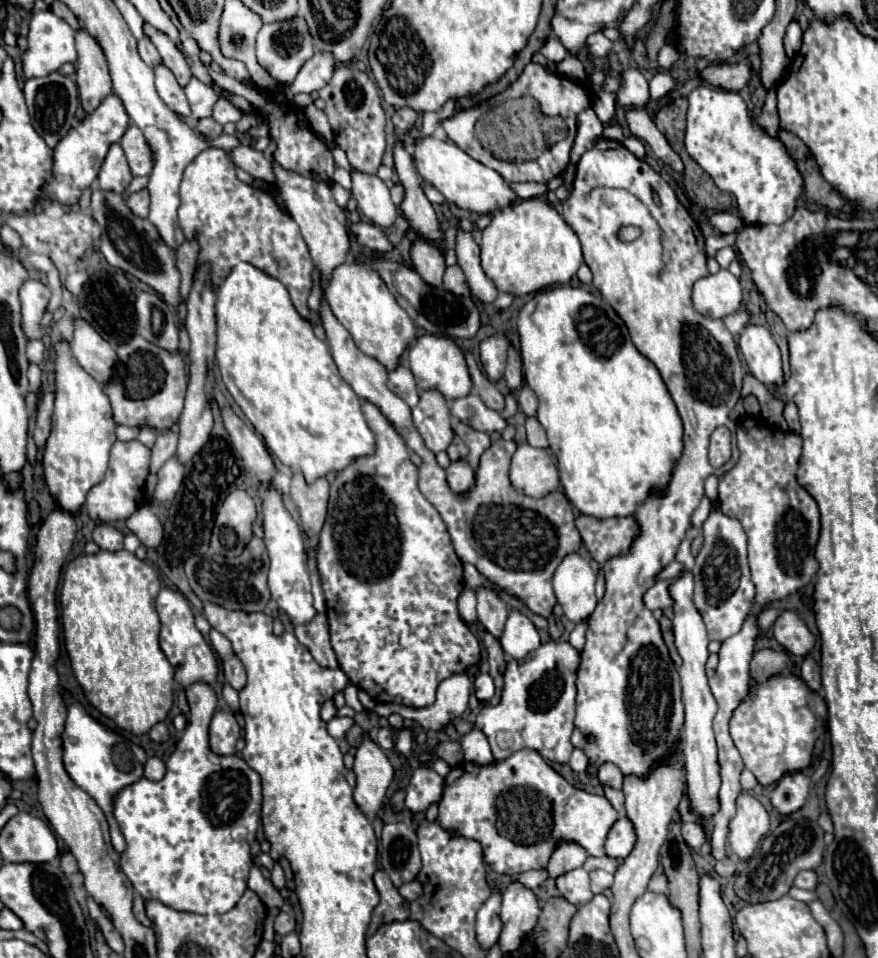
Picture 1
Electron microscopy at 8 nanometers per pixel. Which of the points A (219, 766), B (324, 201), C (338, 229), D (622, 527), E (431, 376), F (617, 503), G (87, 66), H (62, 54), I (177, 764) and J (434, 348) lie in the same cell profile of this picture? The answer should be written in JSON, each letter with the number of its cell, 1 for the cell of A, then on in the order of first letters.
{"A":1,"B":2,"C":2,"D":3,"E":4,"F":5,"G":6,"H":7,"I":1,"J":4}

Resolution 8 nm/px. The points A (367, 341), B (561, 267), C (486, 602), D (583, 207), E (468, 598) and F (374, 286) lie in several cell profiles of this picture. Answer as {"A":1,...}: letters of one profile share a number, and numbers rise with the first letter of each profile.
{"A":1,"B":2,"C":3,"D":4,"E":5,"F":1}

